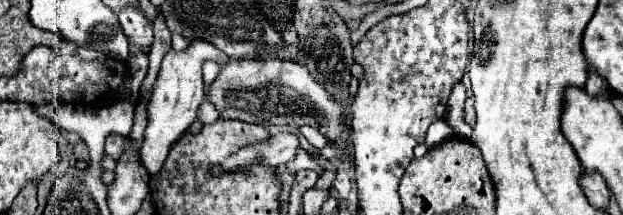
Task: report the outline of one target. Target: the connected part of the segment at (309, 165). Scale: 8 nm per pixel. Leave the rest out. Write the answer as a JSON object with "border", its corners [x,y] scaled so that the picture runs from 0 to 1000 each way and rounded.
{"border":[[[485,688],[478,698],[477,726],[470,749],[459,763],[464,800],[474,805],[485,786],[501,786],[515,814],[522,786],[515,772],[504,767],[504,749],[498,735],[496,716]]]}

